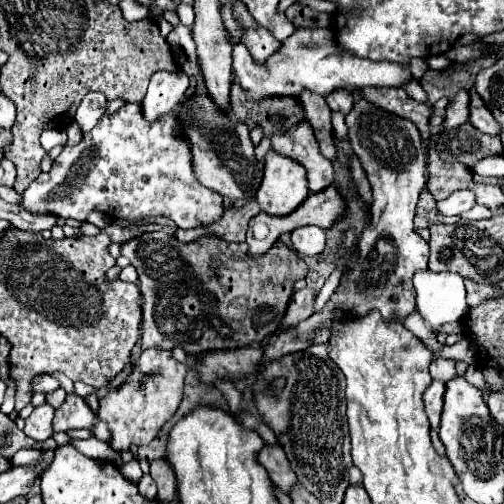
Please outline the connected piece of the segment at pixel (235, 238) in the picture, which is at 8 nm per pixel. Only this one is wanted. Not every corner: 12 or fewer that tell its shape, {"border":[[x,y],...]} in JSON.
{"border":[[248,200],[240,210],[224,210],[214,226],[176,230],[176,240],[194,242],[202,236],[244,242],[246,224],[258,212]]}

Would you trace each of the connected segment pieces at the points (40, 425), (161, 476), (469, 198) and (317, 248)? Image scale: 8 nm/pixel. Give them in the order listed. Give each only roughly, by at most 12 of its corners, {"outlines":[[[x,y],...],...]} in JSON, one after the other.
{"outlines":[[[34,408],[26,418],[24,434],[36,442],[48,440],[54,408]],[[152,460],[150,476],[158,498],[176,496],[176,474],[168,460]],[[458,190],[438,202],[444,216],[470,210],[476,204],[472,190]],[[316,226],[290,234],[292,248],[302,256],[318,256],[326,236]]]}

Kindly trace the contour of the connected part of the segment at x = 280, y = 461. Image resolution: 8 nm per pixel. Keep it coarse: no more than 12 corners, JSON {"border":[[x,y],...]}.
{"border":[[266,444],[256,458],[270,480],[288,492],[298,480],[280,446]]}

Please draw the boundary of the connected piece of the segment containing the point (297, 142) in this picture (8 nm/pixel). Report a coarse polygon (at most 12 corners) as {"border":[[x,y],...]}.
{"border":[[310,124],[274,136],[272,148],[306,168],[310,192],[334,182]]}

